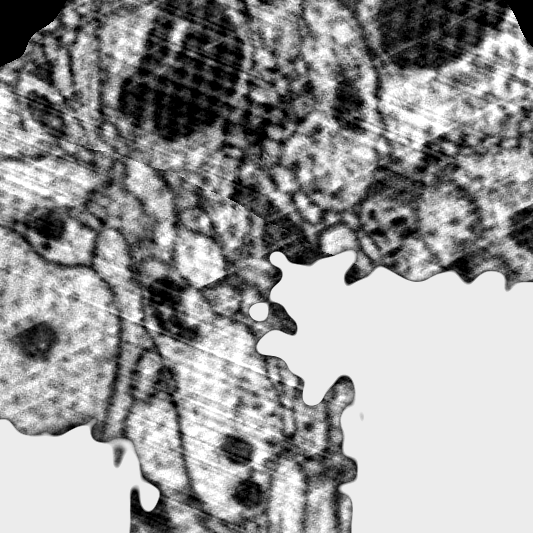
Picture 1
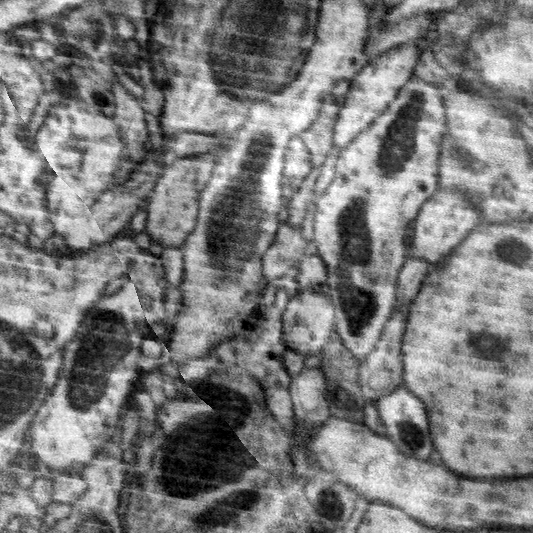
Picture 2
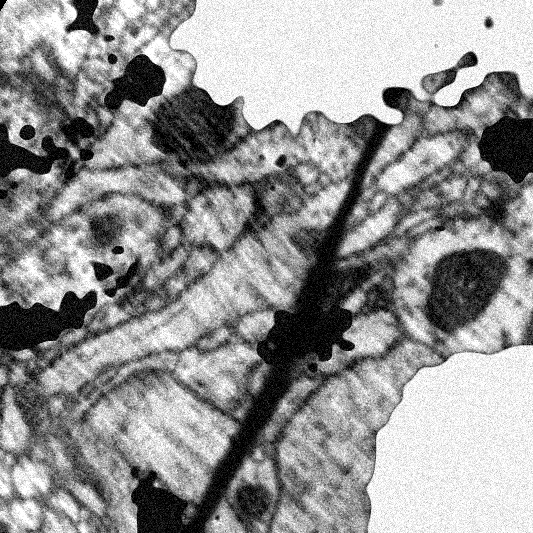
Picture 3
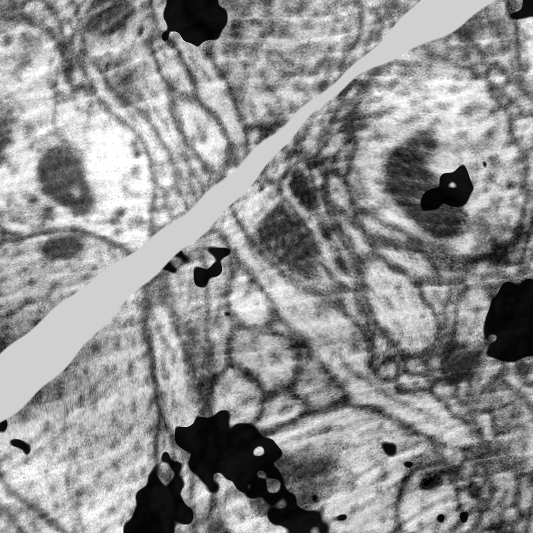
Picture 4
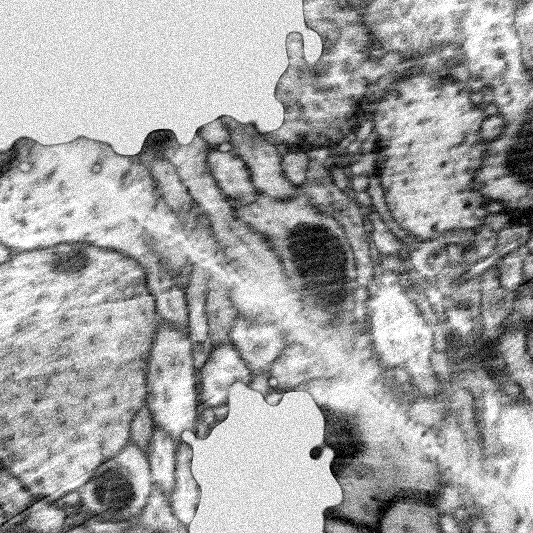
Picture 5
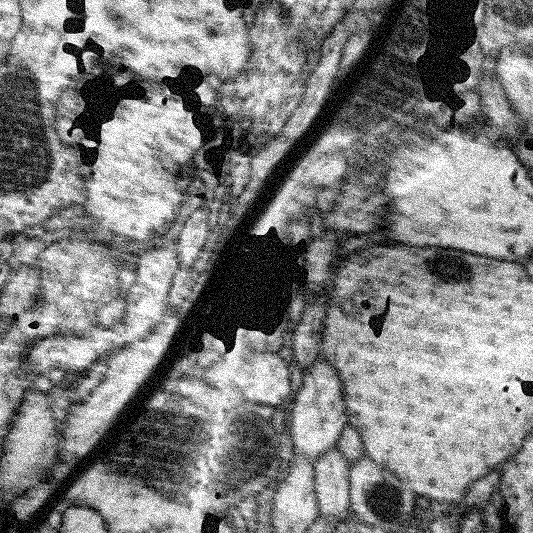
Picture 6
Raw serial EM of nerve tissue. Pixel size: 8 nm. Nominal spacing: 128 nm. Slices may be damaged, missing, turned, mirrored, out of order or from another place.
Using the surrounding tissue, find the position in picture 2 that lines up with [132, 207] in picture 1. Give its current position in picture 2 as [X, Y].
[337, 395]

